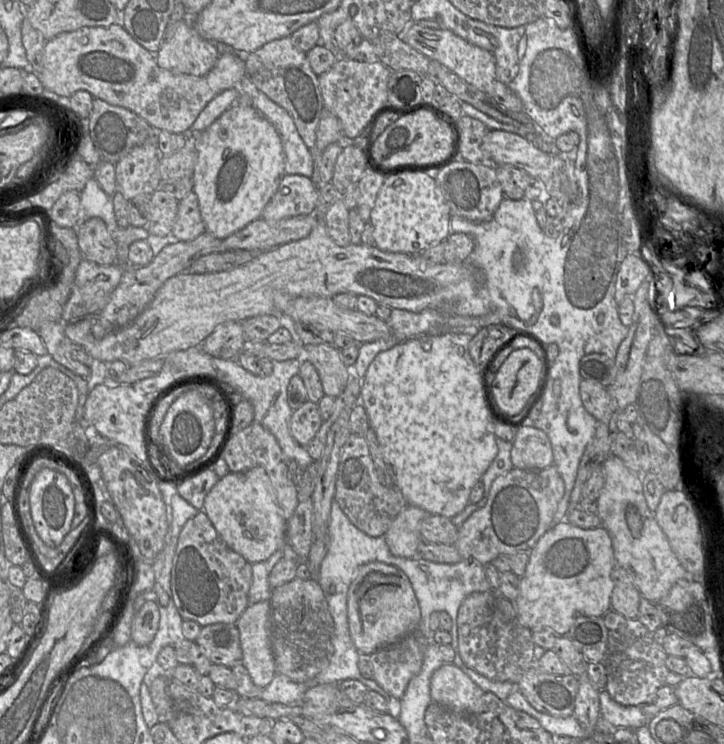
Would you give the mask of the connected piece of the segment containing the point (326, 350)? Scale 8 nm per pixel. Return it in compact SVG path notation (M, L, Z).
M309 344L303 346L302 359L309 360L316 368L324 395L337 397L348 382L348 369L337 347Z

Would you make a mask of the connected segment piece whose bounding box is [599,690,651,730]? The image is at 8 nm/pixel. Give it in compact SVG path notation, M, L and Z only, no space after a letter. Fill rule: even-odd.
M599 690L600 716L617 728L638 728L648 725L650 720L641 706L625 706L613 700L606 690Z

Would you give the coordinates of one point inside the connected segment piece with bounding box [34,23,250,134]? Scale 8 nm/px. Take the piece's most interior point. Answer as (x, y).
(107, 62)

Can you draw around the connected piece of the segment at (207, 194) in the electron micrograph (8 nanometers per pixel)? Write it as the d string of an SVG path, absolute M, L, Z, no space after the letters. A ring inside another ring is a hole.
M234 104L198 135L196 149L197 162L192 175L193 192L198 197L205 233L225 239L261 218L265 206L286 175L283 145L274 126L251 104Z

